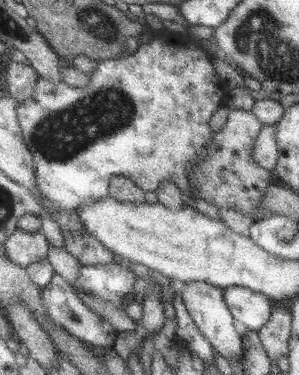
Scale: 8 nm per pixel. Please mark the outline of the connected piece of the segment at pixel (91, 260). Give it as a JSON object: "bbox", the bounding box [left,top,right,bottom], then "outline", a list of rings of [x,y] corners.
{"bbox":[64,233,115,265],"outline":[[[90,233],[64,234],[65,250],[77,257],[82,265],[102,265],[115,263],[115,254]]]}

